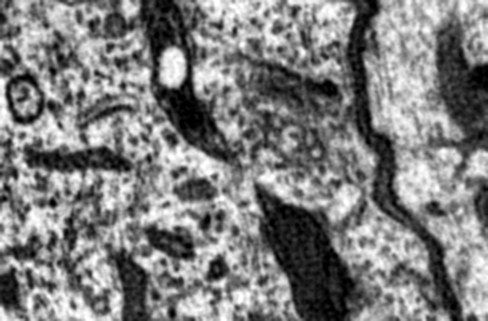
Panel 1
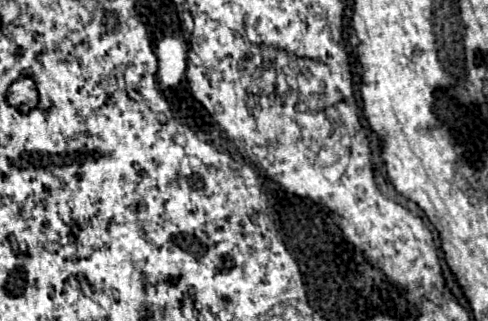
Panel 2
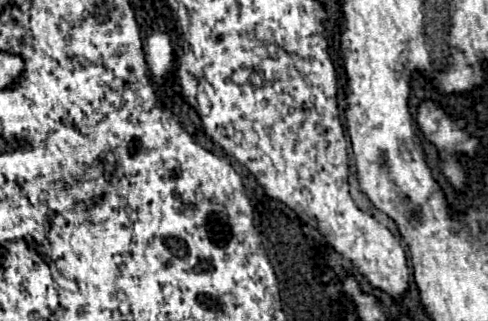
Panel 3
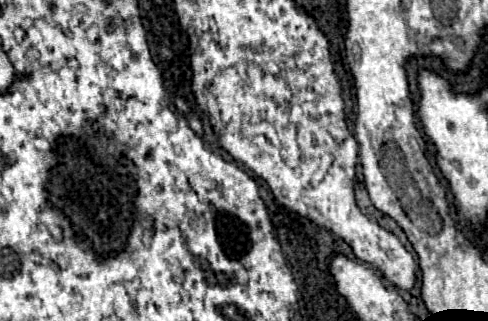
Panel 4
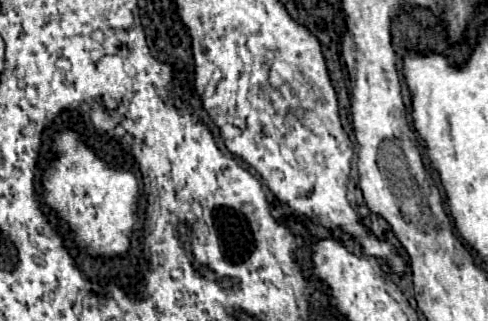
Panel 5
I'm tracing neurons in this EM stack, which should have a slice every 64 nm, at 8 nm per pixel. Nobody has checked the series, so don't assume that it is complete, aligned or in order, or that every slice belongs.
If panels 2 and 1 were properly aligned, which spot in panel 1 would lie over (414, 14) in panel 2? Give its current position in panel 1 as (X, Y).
(417, 31)

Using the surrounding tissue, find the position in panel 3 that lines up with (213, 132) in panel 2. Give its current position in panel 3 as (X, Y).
(198, 130)

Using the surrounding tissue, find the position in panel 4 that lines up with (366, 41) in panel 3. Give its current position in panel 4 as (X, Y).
(376, 46)

